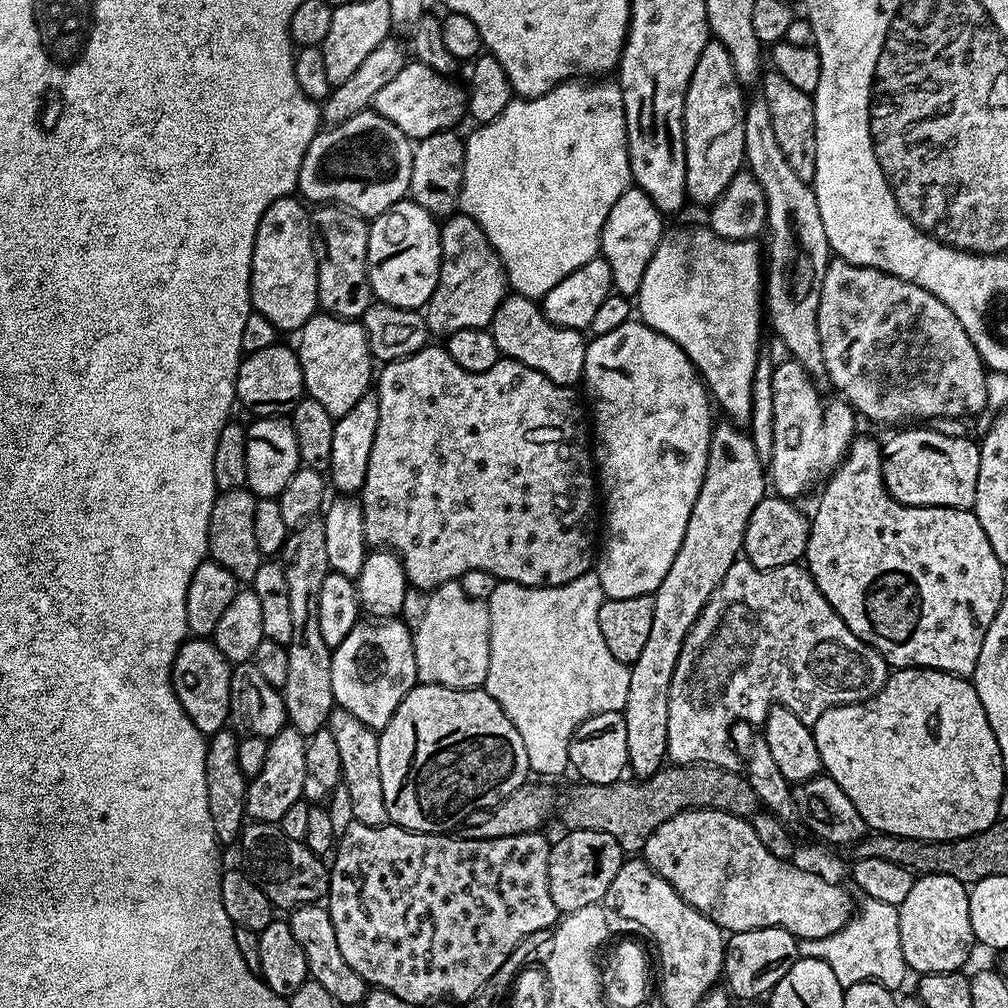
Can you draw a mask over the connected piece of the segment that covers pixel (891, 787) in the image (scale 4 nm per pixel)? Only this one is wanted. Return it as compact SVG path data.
M898 668L889 675L888 681L882 686L882 690L878 690L878 694L874 694L869 700L864 700L861 704L847 704L846 706L834 706L830 710L826 710L826 714L822 714L822 718L818 718L818 722L811 725L812 737L818 746L818 754L820 755L820 767L834 782L838 782L838 786L842 786L842 790L846 794L846 798L850 798L850 802L854 802L854 806L858 810L858 814L862 814L865 825L869 829L885 832L891 836L905 836L906 838L918 838L919 840L961 840L967 836L975 836L977 832L985 832L992 824L996 823L1000 816L1000 799L1006 795L1004 788L1004 776L1006 769L1002 766L1002 754L998 750L998 738L994 738L994 730L990 730L990 722L986 718L986 710L982 706L982 702L976 693L976 685L971 679L963 676L955 676L949 672L939 672L933 668Z

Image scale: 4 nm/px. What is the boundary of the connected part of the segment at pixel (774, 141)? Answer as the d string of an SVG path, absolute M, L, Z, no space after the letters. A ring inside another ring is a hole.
M763 94L749 99L744 105L744 158L747 171L758 181L764 191L768 207L766 237L766 320L772 323L778 339L791 359L799 362L806 374L816 381L817 385L828 384L826 358L822 358L822 338L818 338L818 302L822 298L822 278L826 278L826 270L830 259L830 249L826 238L826 226L822 226L822 214L818 210L818 198L815 187L809 181L798 178L790 162L786 162L786 154L782 154L782 146L778 146L778 137L774 135L774 122L770 122L770 106L766 106Z

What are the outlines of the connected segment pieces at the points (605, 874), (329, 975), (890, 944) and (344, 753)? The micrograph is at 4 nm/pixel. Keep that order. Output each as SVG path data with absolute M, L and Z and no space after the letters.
M574 828L563 834L565 836L557 844L555 841L551 845L548 874L550 898L554 898L556 911L567 914L582 910L582 906L600 904L603 901L606 890L610 890L610 882L614 882L614 874L618 874L618 870L624 865L626 853L605 832Z
M323 903L299 904L291 909L287 917L291 933L302 946L302 954L306 954L308 975L318 986L322 986L334 998L337 1005L352 1004L358 1006L368 995L370 986L346 962L342 949L338 947L338 938L334 934L334 922L330 922L330 914Z
M867 898L861 901L842 930L826 938L799 941L800 955L826 962L826 966L834 970L834 978L838 978L845 990L867 980L872 984L881 984L886 989L897 990L903 986L904 979L910 976L906 958L902 958L902 934L898 934L899 907L890 902Z
M339 706L333 707L326 726L330 730L330 734L334 734L334 743L338 745L338 755L342 757L340 779L346 794L350 794L354 820L375 828L389 823L386 814L386 798L382 798L382 774L378 766L379 735L373 728L366 726L366 722L354 718L354 714L350 714L350 710Z

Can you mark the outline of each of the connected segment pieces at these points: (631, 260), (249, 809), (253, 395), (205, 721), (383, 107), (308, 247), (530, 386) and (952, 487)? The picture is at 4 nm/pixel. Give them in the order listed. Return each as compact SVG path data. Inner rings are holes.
M630 186L614 202L614 210L610 210L610 218L606 218L606 226L602 226L602 238L600 239L599 255L610 266L612 275L612 287L621 296L629 298L635 297L642 286L642 274L646 274L646 266L658 246L661 236L666 231L665 217L659 208L654 206L654 202L646 195L641 188Z
M286 726L268 741L266 762L262 762L262 770L248 782L244 810L253 821L275 825L282 818L282 814L286 814L286 810L294 806L294 802L302 799L302 781L306 779L305 739L298 730Z
M283 342L266 346L266 350L247 353L241 359L236 375L236 399L239 407L249 408L253 417L287 417L299 400L305 399L304 375L295 347L287 348Z
M189 638L178 650L172 667L172 685L174 694L178 694L178 702L182 702L182 710L198 726L198 730L206 738L216 732L225 731L230 717L230 678L233 665L223 656L222 651L211 639Z
M408 62L389 83L378 91L374 111L382 118L394 122L402 134L417 142L438 131L455 129L460 119L465 119L468 98L463 87L455 84L452 76L439 76L430 66Z
M295 195L270 202L266 214L262 214L262 222L258 222L258 234L254 238L250 282L252 307L281 333L295 333L318 312L318 270L316 247L312 241L312 218L309 209L303 206Z
M425 346L412 356L407 356L401 360L394 360L383 365L384 368L378 372L378 430L374 434L374 446L370 446L370 466L366 466L366 482L360 488L358 499L362 506L362 522L364 523L364 542L376 550L391 550L402 562L404 573L409 585L418 588L425 593L429 593L433 588L442 586L451 580L459 580L462 574L470 570L486 570L496 576L497 581L512 580L515 584L521 584L527 588L553 588L562 586L566 582L574 582L582 574L593 571L594 568L594 545L598 540L598 480L594 475L594 452L590 447L590 428L584 425L584 412L580 409L580 404L576 401L576 396L571 387L563 384L555 384L550 378L546 378L538 370L530 370L530 366L522 366L522 362L501 358L496 361L490 370L481 372L471 372L462 370L450 358L447 347L432 348Z
M925 426L893 432L882 444L884 485L893 498L906 506L975 509L980 457L980 445L975 439L950 438Z

